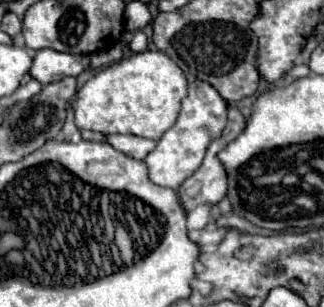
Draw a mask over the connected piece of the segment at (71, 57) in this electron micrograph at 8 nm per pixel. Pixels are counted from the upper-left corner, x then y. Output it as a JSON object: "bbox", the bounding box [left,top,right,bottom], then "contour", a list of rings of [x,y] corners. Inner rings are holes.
{"bbox":[31,50,89,86],"contour":[[[37,50],[33,64],[31,64],[31,78],[39,80],[43,86],[59,82],[65,76],[79,76],[83,70],[89,68],[89,56],[79,54],[63,54],[57,50]]]}

